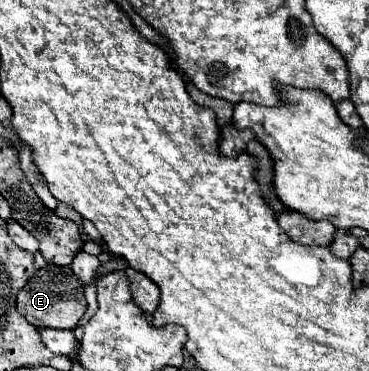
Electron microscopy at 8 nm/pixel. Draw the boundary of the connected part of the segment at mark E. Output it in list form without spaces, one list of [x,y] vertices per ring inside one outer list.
[[[46,265],[38,269],[28,283],[18,291],[16,309],[22,317],[26,317],[34,327],[52,327],[52,329],[74,329],[86,311],[86,299],[80,279],[72,273],[70,267],[54,267]]]

